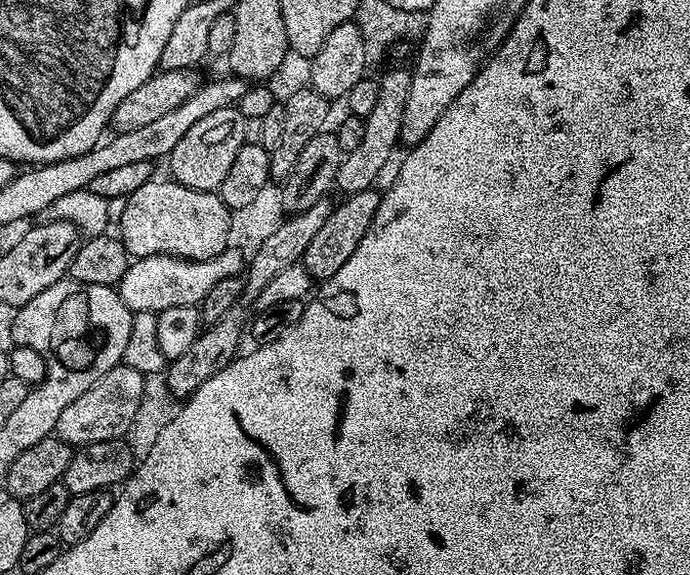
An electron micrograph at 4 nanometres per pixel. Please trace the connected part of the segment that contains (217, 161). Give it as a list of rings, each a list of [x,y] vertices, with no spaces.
[[[239,107],[214,110],[214,114],[206,114],[195,126],[186,130],[185,136],[174,146],[171,156],[167,157],[166,165],[170,171],[171,179],[176,183],[186,186],[190,190],[203,192],[216,192],[220,187],[222,178],[230,170],[230,165],[238,155],[238,150],[249,139],[249,121],[244,119]]]

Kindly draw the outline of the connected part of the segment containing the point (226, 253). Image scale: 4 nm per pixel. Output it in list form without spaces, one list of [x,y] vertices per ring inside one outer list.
[[[235,246],[222,250],[214,258],[205,260],[180,260],[177,256],[142,256],[129,263],[126,274],[122,274],[118,291],[122,302],[128,309],[137,312],[161,312],[170,310],[170,306],[199,306],[226,278],[241,275],[246,268],[246,256],[243,256]]]

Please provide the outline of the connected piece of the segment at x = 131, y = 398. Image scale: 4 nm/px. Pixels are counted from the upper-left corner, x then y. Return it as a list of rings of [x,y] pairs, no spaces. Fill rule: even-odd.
[[[124,363],[117,364],[114,370],[110,370],[86,394],[74,398],[62,415],[58,418],[58,426],[55,435],[73,446],[83,446],[102,442],[103,440],[119,440],[125,435],[130,422],[138,411],[139,403],[143,400],[144,384],[146,377]]]

